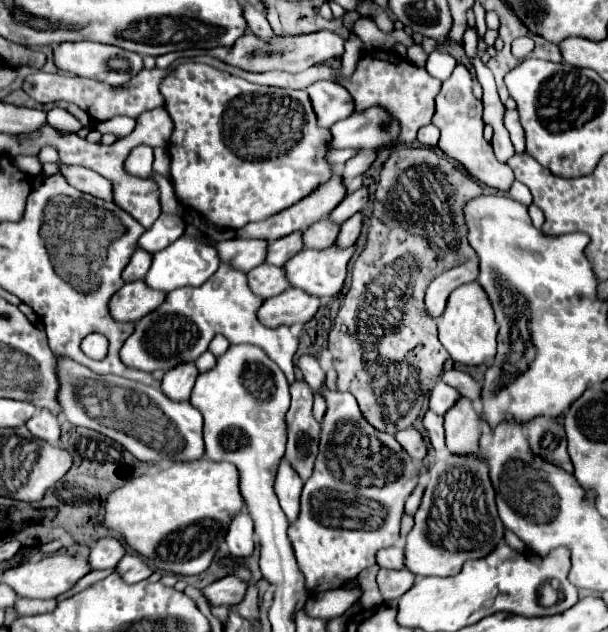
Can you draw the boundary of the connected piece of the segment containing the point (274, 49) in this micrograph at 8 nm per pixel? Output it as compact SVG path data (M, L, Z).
M320 30L308 36L286 36L286 38L274 38L270 44L264 44L262 40L258 40L254 34L246 34L240 40L236 40L234 46L230 48L214 48L208 52L210 56L230 64L230 66L238 66L242 70L248 72L268 72L268 70L284 70L284 72L302 72L306 68L310 68L312 64L324 62L328 58L336 58L344 54L344 40L330 32L330 30Z

